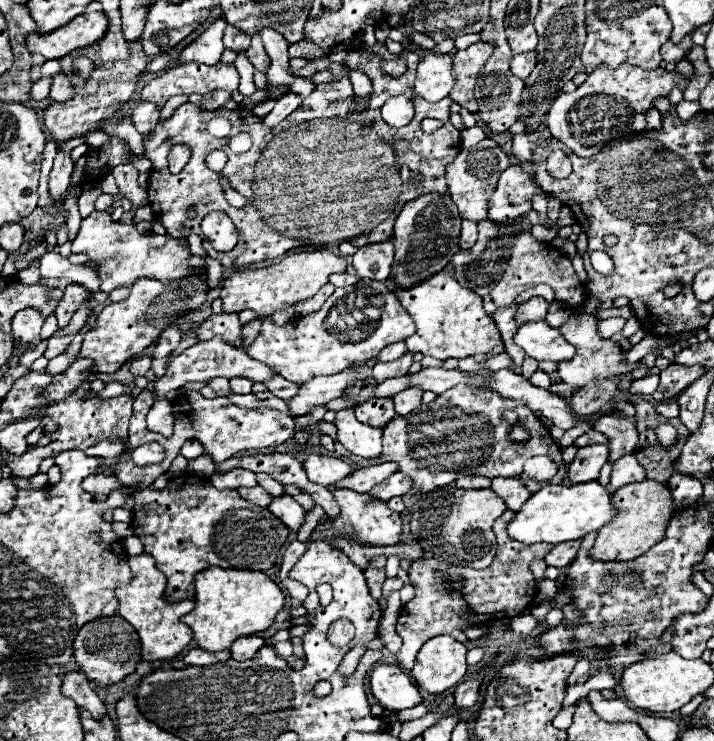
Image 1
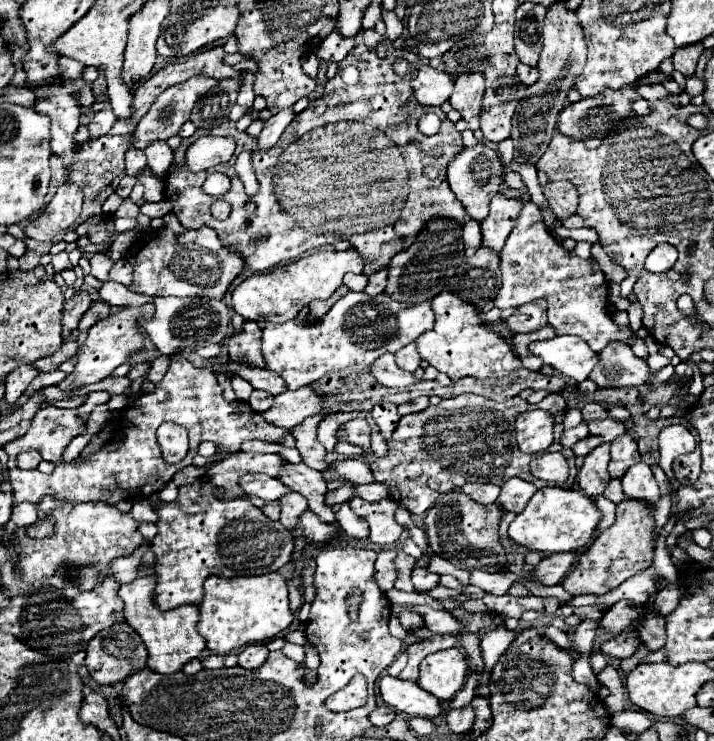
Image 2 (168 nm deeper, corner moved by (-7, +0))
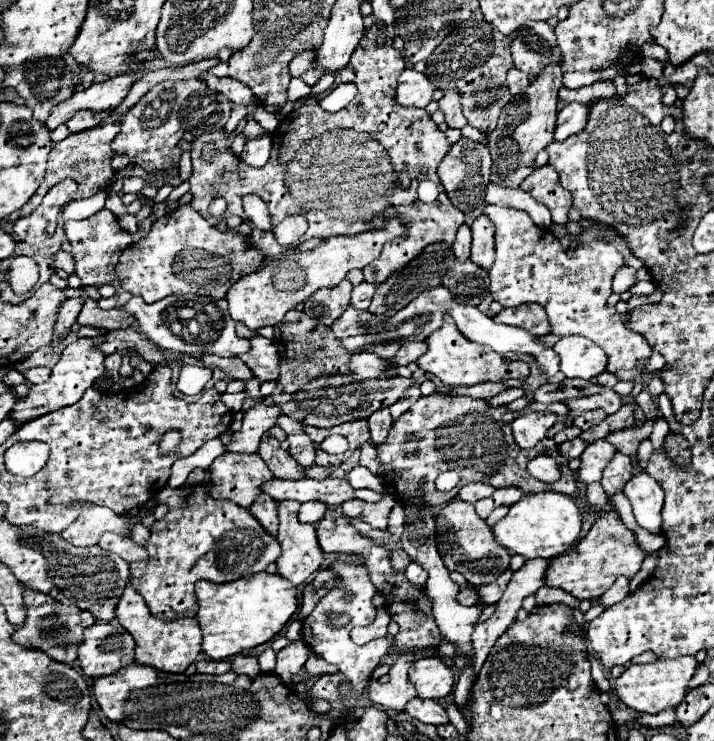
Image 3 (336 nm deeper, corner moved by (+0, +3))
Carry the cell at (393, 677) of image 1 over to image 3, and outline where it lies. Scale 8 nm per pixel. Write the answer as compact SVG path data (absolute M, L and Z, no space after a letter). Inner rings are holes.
M415 697L415 699L407 701L405 713L411 719L417 719L421 723L431 723L431 725L441 725L441 723L447 723L449 721L445 709L437 701L433 701L433 699Z

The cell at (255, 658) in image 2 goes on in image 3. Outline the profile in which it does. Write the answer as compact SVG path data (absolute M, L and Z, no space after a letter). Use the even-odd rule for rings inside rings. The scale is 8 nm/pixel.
M239 655L231 663L233 663L235 673L249 675L249 677L255 677L259 673L259 663L257 663L255 655Z

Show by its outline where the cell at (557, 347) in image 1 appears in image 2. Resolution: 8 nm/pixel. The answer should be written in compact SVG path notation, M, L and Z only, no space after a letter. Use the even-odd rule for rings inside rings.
M556 336L552 340L534 342L530 344L530 350L578 384L584 382L598 364L598 354L580 336Z

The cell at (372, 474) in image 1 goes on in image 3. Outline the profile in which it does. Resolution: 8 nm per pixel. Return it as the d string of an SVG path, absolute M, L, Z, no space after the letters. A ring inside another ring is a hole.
M309 501L309 503L303 503L301 505L301 511L299 511L299 519L303 523L315 523L319 521L327 511L327 505L323 505L321 501Z

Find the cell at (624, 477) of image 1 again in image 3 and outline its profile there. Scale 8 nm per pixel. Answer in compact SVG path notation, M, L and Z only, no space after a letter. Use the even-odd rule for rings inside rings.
M637 471L631 481L627 481L627 487L623 487L623 493L633 505L633 515L639 527L647 529L649 533L661 533L661 485L647 471Z

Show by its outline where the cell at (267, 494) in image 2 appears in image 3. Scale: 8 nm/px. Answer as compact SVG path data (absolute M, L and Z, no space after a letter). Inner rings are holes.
M271 479L271 481L263 483L261 491L271 495L275 501L295 499L299 503L323 501L327 505L341 505L343 501L355 499L355 489L351 489L347 479L323 479L323 481Z

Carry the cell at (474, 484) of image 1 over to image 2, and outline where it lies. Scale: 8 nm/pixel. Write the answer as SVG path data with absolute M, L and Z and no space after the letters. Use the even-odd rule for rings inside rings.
M466 484L462 492L478 504L494 504L500 488L496 484Z

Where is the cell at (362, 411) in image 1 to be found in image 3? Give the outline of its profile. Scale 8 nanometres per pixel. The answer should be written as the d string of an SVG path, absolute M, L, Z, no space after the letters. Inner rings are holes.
M383 407L383 409L375 411L367 421L369 421L369 431L371 431L371 443L373 443L373 445L383 443L385 437L387 437L389 427L393 425L393 417L391 417L389 409Z

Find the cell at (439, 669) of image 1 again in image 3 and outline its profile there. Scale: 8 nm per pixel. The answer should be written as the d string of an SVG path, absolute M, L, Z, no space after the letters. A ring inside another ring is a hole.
M441 657L417 659L409 669L409 677L417 689L417 695L423 699L447 697L455 683L453 669L447 667Z

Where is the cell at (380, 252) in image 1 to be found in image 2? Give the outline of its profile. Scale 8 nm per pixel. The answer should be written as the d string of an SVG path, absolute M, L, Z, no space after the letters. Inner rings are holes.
M386 270L368 276L368 286L364 288L364 292L366 292L370 298L376 298L378 294L384 292L384 288L386 288Z

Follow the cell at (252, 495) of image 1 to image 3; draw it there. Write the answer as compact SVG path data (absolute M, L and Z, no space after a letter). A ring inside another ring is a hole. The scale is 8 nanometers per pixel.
M261 493L261 495L253 501L253 505L251 505L249 511L259 519L259 523L261 523L271 535L277 533L277 527L279 527L279 521L277 521L277 501L275 501L273 497Z

